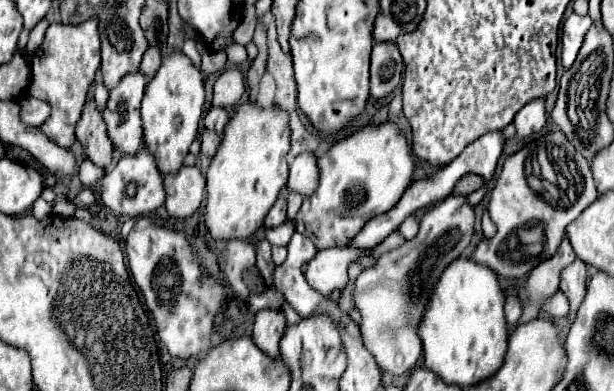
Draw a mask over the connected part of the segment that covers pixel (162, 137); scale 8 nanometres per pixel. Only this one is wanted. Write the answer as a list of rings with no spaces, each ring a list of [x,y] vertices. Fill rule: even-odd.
[[[174,50],[168,58],[162,60],[158,72],[146,84],[140,108],[144,126],[144,144],[154,154],[158,170],[162,174],[174,174],[182,166],[182,160],[188,154],[190,144],[196,140],[204,102],[206,94],[204,94],[202,72],[192,64],[190,58]]]

